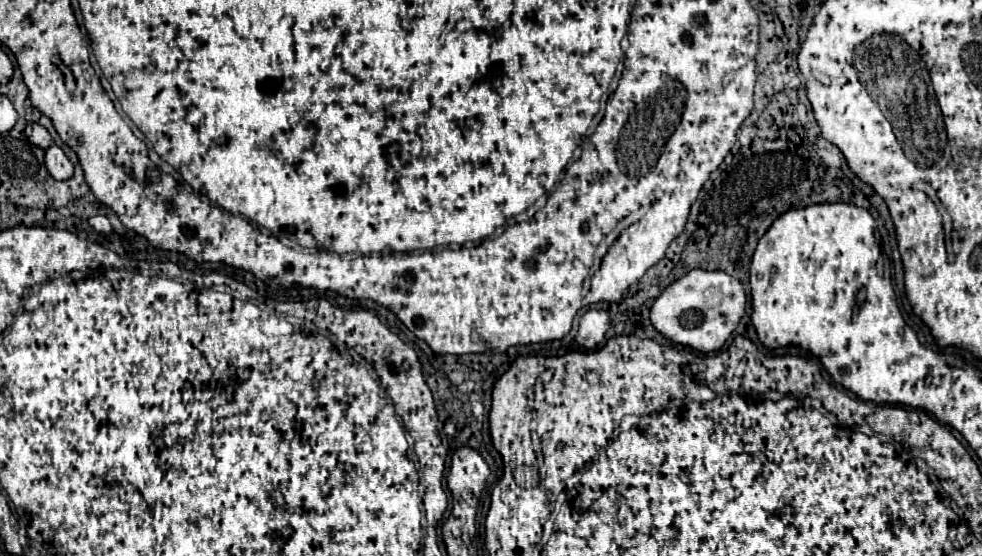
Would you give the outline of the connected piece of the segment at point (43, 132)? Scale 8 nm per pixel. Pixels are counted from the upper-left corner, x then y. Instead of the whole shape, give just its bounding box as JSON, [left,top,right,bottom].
[25,123,53,149]

